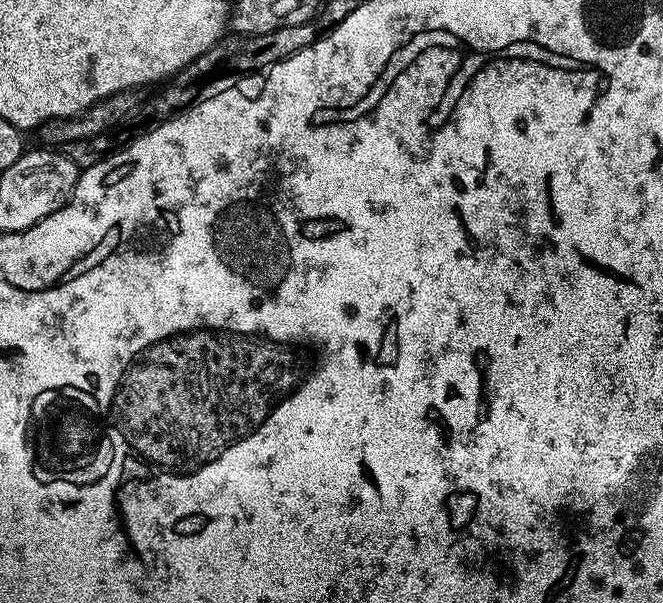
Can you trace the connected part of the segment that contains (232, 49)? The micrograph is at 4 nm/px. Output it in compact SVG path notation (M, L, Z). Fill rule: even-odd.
M315 23L299 24L298 26L286 26L274 30L270 34L258 34L257 36L237 36L228 34L221 38L206 54L194 58L181 72L176 73L163 85L161 92L153 94L149 100L142 104L142 113L148 122L163 122L179 116L181 112L192 107L198 97L205 91L211 80L220 80L223 76L232 76L235 72L260 72L272 67L280 60L290 58L298 54L306 46L310 46L317 39ZM200 92L200 93L199 93Z

